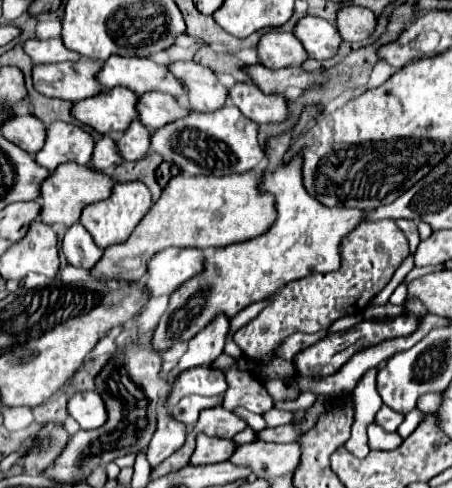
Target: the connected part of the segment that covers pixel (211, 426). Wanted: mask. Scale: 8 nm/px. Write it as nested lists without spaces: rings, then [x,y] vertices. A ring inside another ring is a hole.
[[[211,407],[203,409],[199,415],[197,425],[193,427],[193,433],[205,433],[209,437],[221,437],[221,439],[233,439],[239,431],[243,431],[247,423],[237,417],[235,413],[227,411],[225,407]]]

